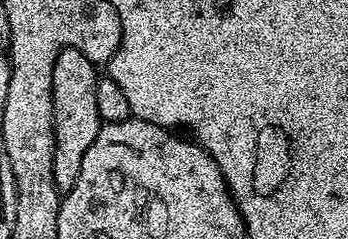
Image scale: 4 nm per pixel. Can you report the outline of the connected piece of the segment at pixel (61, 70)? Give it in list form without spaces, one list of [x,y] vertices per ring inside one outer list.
[[[75,48],[61,49],[53,68],[53,170],[55,187],[64,195],[75,187],[79,171],[83,168],[83,155],[95,143],[102,127],[99,107],[95,104],[95,87],[99,76],[94,58],[83,55]]]

